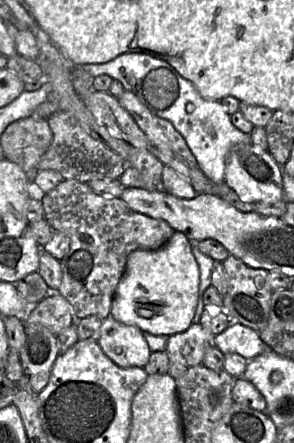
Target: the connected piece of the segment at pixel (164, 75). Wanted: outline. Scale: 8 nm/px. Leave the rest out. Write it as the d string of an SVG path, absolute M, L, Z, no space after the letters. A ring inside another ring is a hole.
M128 52L106 63L84 64L82 68L93 77L106 74L118 80L124 90L133 92L151 113L171 122L184 138L200 170L215 183L225 182L225 161L230 149L239 143L252 143L250 134L233 126L219 101L202 98L190 81L162 59Z

